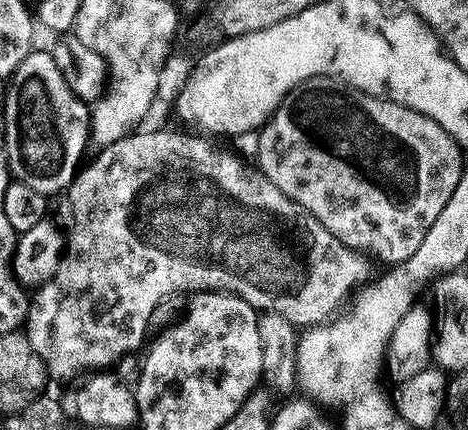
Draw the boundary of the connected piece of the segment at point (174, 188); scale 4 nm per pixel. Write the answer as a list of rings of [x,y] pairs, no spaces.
[[[133,131],[125,138],[113,142],[108,148],[98,149],[94,153],[95,157],[91,161],[88,159],[80,167],[75,179],[66,189],[65,197],[67,196],[67,204],[71,207],[71,225],[66,225],[65,228],[65,251],[63,257],[59,259],[53,278],[49,278],[49,282],[41,285],[30,297],[25,321],[25,334],[29,338],[29,346],[33,346],[41,362],[45,362],[48,377],[52,381],[71,379],[74,381],[84,374],[110,369],[118,365],[121,357],[138,353],[148,339],[147,323],[150,322],[151,315],[158,310],[162,300],[167,300],[178,292],[187,292],[186,294],[228,292],[249,302],[249,306],[253,306],[260,313],[281,314],[281,318],[289,318],[289,322],[296,326],[314,326],[332,319],[340,311],[344,301],[356,289],[368,283],[372,275],[370,268],[372,265],[368,257],[354,252],[352,248],[347,248],[340,240],[333,238],[333,234],[329,234],[329,230],[325,230],[325,226],[321,226],[317,218],[313,218],[288,196],[281,194],[277,186],[260,182],[258,179],[251,180],[250,174],[237,157],[229,152],[215,152],[205,141],[208,139],[199,134],[185,136],[179,132],[143,131]]]

